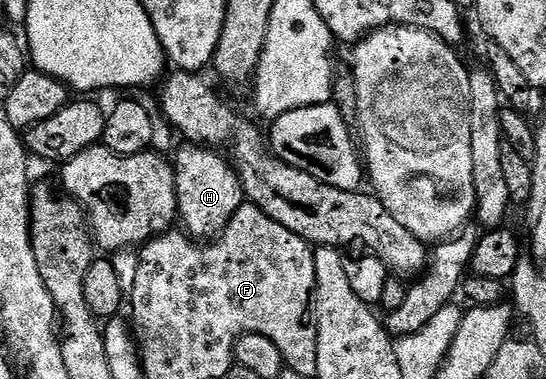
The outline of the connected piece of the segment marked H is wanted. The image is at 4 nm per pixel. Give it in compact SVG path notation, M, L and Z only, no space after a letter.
M184 144L175 154L176 212L179 225L197 240L218 237L226 228L226 224L230 224L234 212L238 212L238 208L246 204L244 189L236 170L227 157L216 148Z

